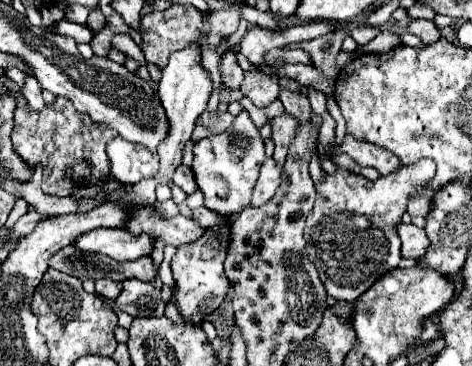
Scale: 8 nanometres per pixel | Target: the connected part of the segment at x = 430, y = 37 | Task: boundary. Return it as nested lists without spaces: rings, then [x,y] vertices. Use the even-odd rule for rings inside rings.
[[[412,18],[410,24],[408,24],[408,32],[420,36],[424,44],[432,44],[432,42],[436,42],[438,36],[440,36],[440,32],[438,32],[438,28],[434,26],[434,22],[432,22],[432,20],[424,20],[424,18]]]

